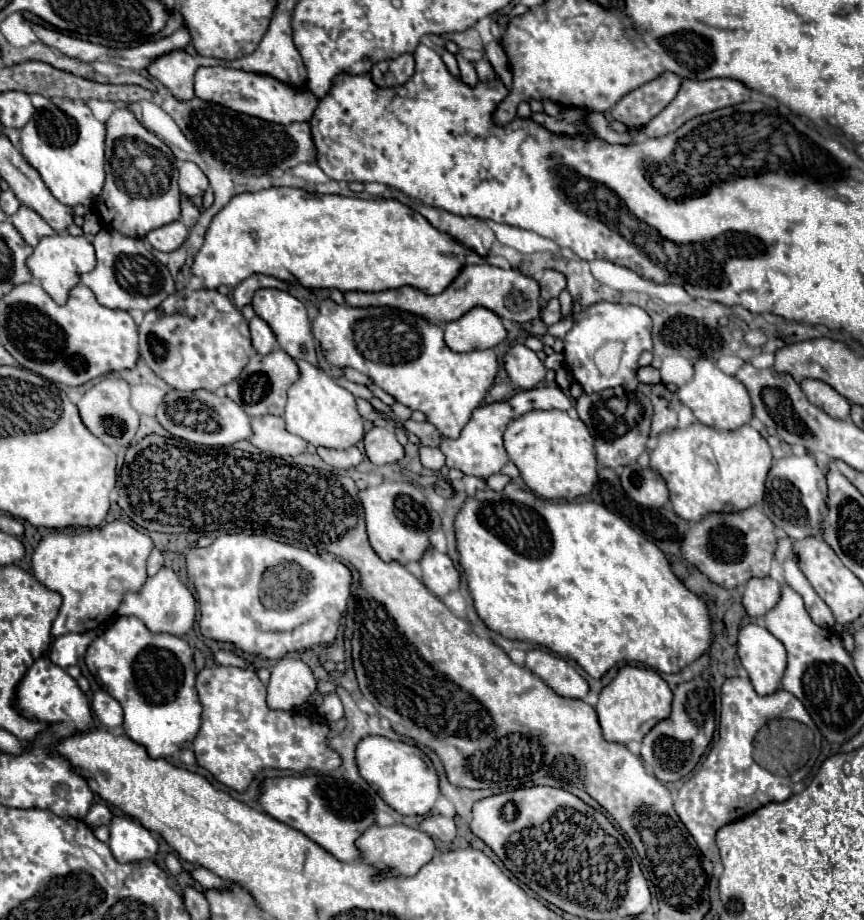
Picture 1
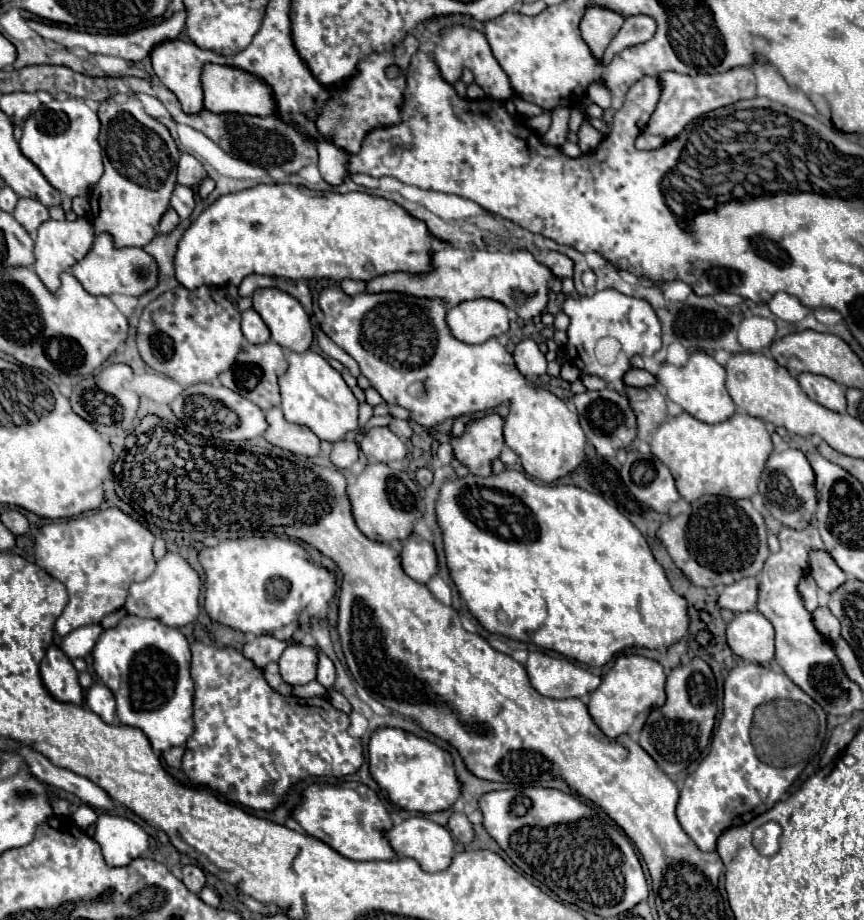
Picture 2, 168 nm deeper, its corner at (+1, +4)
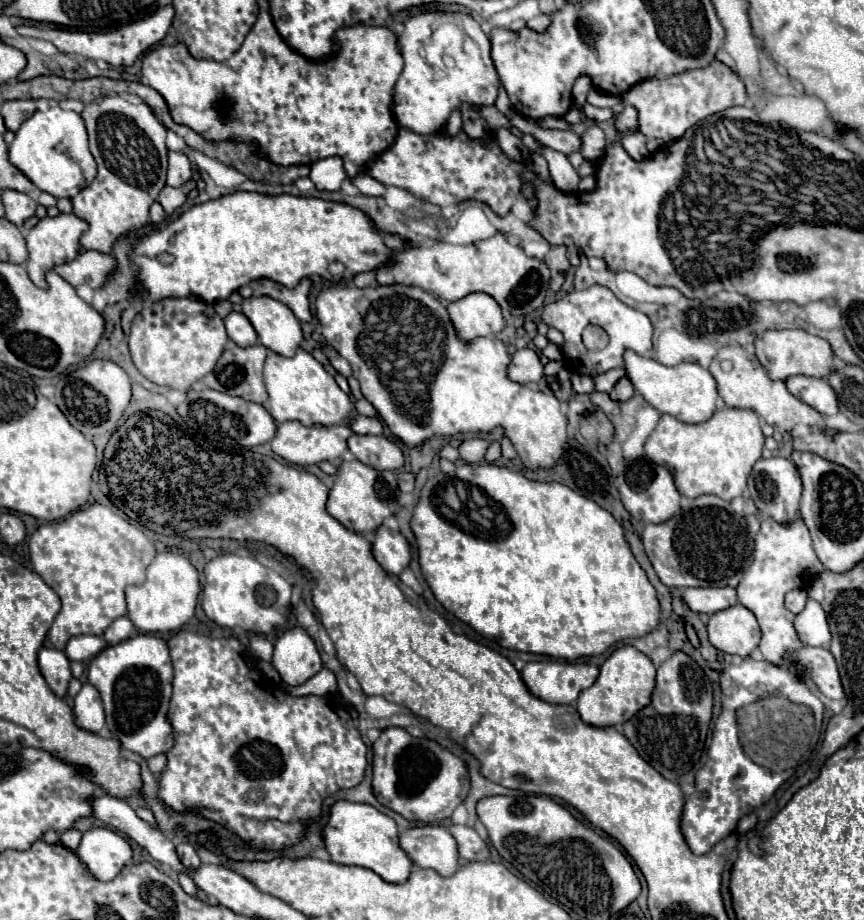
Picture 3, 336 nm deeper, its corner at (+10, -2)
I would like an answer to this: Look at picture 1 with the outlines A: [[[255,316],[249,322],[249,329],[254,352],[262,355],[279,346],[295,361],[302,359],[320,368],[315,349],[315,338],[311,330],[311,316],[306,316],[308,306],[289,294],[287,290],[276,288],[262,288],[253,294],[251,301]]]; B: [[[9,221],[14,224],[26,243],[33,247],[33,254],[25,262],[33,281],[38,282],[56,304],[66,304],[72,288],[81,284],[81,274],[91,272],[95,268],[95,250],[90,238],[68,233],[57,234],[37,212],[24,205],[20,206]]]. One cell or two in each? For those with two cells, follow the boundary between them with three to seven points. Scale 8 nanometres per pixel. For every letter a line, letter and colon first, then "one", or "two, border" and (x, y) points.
A: two, border (256, 315), (267, 323), (278, 345)
B: two, border (54, 232), (52, 235), (46, 235), (33, 247)

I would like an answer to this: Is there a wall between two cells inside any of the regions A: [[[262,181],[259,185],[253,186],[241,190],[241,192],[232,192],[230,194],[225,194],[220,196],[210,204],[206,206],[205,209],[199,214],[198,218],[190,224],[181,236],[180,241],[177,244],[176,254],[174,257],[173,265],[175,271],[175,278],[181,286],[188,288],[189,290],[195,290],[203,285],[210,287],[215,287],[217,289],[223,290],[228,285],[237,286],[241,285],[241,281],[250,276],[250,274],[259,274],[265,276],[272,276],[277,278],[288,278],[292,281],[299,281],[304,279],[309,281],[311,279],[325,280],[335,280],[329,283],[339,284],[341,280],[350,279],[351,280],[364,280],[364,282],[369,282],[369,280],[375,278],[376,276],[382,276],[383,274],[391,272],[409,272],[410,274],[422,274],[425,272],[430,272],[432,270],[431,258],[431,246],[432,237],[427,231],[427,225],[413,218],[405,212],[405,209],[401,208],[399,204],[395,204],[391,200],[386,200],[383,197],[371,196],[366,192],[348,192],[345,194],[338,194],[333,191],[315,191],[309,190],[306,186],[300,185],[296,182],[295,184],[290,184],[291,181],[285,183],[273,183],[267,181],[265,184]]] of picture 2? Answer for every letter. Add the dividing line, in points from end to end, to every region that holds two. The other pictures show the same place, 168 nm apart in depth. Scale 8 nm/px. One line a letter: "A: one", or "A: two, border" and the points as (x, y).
A: one

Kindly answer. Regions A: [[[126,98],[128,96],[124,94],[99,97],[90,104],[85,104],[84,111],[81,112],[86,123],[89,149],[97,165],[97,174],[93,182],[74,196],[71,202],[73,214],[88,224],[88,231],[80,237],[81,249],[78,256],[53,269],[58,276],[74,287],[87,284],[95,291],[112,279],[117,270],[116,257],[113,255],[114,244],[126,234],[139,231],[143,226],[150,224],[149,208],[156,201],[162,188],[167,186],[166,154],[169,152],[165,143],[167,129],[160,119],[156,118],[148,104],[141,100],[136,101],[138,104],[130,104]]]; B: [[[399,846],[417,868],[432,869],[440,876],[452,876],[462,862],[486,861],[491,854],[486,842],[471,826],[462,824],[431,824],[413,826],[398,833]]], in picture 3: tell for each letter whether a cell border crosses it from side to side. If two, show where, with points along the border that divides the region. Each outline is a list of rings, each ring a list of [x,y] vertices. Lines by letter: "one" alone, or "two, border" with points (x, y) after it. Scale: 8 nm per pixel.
A: two, border (80, 250), (91, 249), (102, 253), (112, 253)
B: two, border (446, 825), (447, 831), (455, 841), (460, 860)

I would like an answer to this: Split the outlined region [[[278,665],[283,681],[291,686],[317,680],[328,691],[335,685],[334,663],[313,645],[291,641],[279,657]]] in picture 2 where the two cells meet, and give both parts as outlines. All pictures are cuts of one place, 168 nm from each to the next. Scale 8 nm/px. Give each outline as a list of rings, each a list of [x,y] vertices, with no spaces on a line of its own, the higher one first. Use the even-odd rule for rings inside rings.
[[[291,641],[279,657],[278,667],[283,681],[291,686],[316,680],[318,649],[306,643]]]
[[[318,649],[316,680],[321,686],[325,687],[327,691],[331,689],[331,687],[334,687],[336,681],[336,668],[334,663],[320,649]]]

